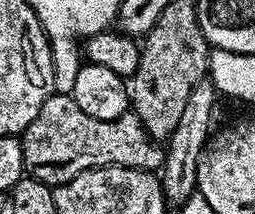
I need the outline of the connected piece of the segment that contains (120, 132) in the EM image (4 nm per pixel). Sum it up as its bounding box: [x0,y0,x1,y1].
[19,93,165,187]

